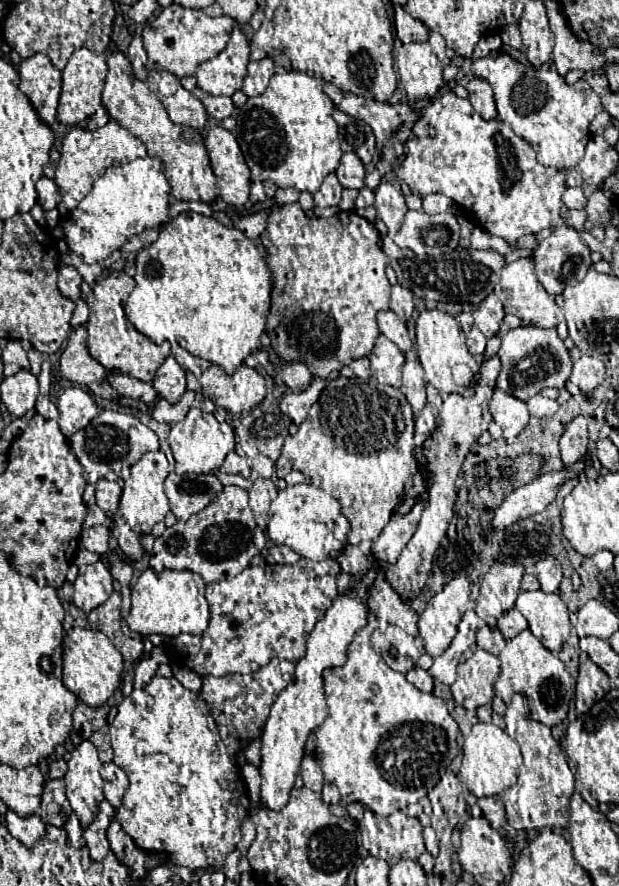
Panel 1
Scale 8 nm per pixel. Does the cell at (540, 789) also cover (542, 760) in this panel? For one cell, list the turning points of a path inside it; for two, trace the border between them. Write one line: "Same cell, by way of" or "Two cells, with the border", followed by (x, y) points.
Same cell, by way of (546, 787)

